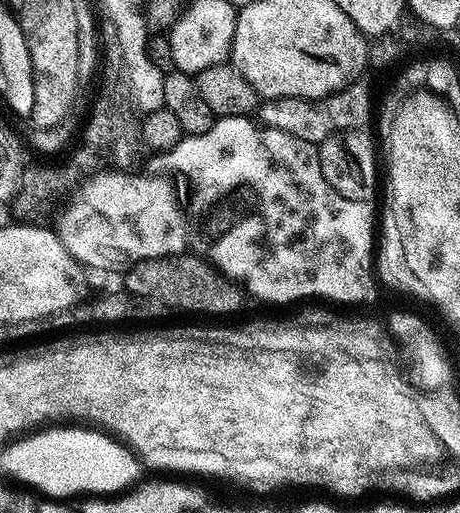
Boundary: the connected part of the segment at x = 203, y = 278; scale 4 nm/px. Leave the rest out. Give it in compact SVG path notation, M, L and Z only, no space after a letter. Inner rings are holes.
M195 253L166 255L132 263L126 268L123 279L125 291L142 300L164 303L179 311L196 311L199 315L231 315L245 299L240 284L230 280L206 258ZM156 299L156 301L155 301Z

